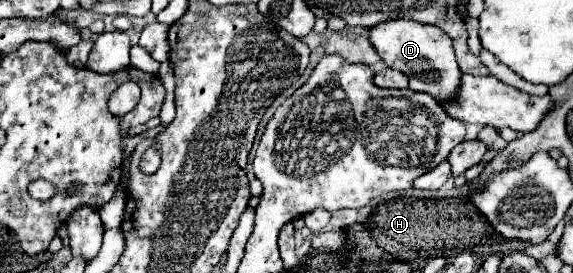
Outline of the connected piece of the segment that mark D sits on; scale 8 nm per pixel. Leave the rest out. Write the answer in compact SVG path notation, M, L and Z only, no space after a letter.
M392 19L368 27L368 39L388 67L408 75L410 81L408 89L430 93L432 97L438 99L446 99L446 95L456 93L462 71L458 69L452 41L442 29L434 25L418 23L414 19Z

